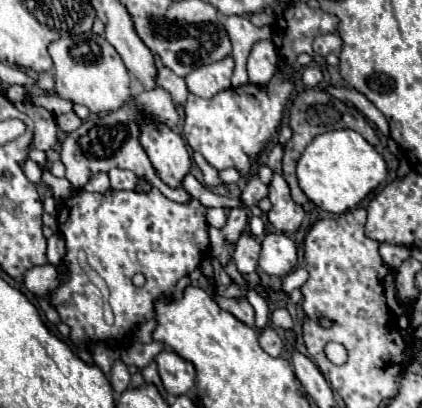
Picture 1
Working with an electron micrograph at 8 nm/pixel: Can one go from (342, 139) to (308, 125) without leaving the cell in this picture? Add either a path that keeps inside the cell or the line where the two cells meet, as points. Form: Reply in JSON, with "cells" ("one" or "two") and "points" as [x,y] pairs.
{"cells":"two","points":[[298,180],[296,175],[298,159],[305,152],[305,148],[321,134],[348,128],[359,132],[369,144],[375,147]]}

